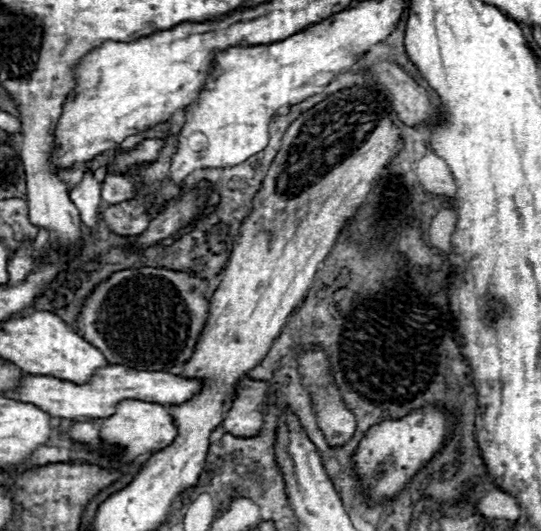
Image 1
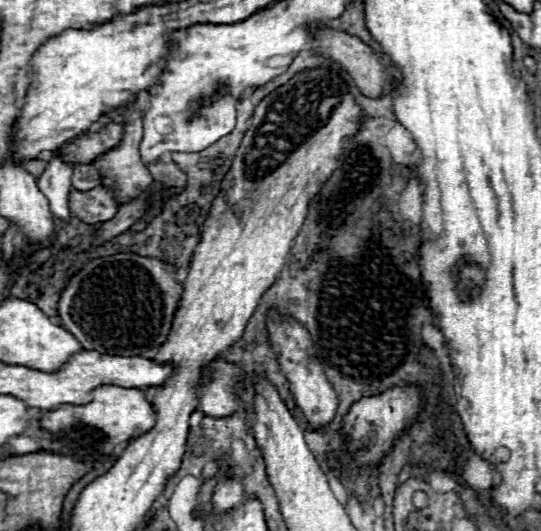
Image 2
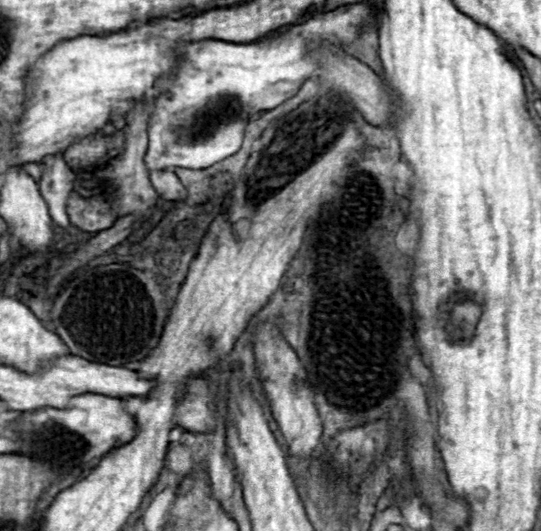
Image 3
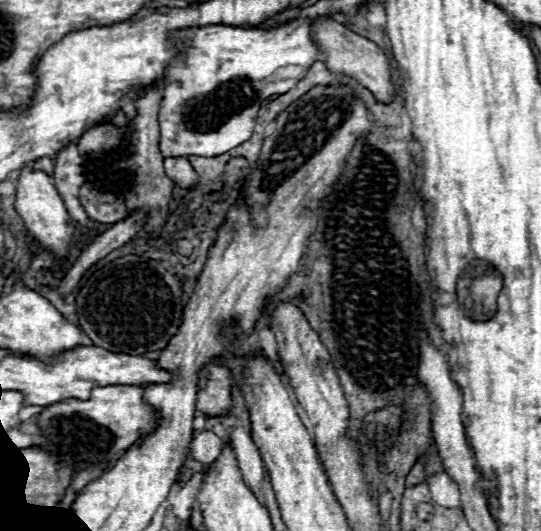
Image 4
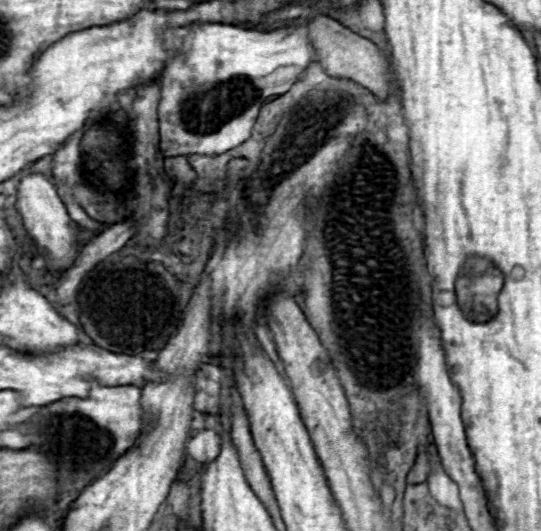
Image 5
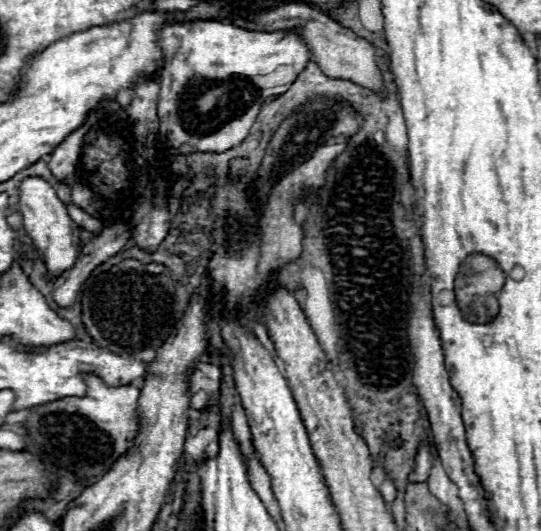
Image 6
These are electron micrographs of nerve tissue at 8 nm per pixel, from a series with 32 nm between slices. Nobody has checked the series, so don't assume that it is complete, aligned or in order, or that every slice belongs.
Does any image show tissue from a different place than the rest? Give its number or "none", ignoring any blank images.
none

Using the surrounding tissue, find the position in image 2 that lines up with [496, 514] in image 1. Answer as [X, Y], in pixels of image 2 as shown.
[480, 482]

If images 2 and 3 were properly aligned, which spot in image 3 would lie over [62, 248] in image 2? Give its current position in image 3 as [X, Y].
[58, 253]

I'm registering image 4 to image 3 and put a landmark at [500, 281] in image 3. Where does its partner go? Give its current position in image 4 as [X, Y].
[518, 254]

